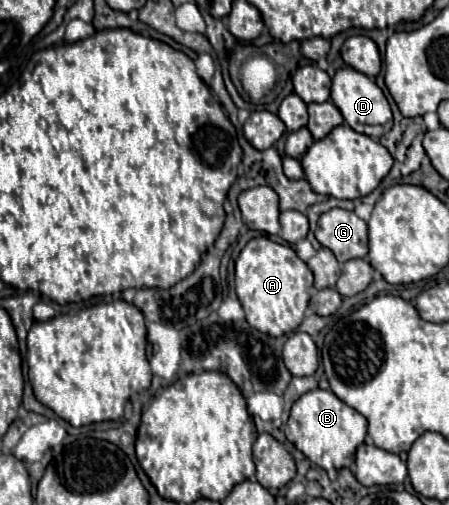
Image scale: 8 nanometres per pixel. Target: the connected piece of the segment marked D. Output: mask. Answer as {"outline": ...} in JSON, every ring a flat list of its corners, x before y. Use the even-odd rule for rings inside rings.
{"outline":[[345,66,345,68,339,68,333,76,333,88,331,88,331,102,341,110,345,122,355,130,355,132,361,132,361,134,367,134,371,136,373,140,379,140,387,128,391,126,391,108,389,108,389,102,383,94,383,90,371,80,367,78,365,74]]}

